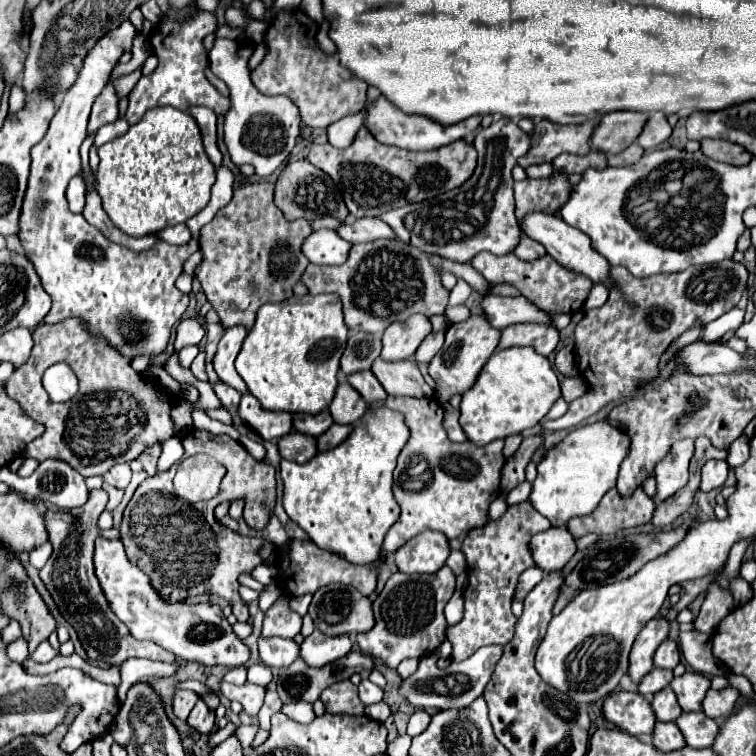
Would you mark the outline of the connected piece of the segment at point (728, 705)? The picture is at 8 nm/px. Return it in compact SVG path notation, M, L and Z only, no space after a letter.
M726 687L726 689L720 689L720 691L714 691L710 689L704 697L704 703L702 703L702 711L710 717L710 719L722 719L722 717L728 717L732 711L734 711L734 705L738 701L740 693L734 689L734 687Z

